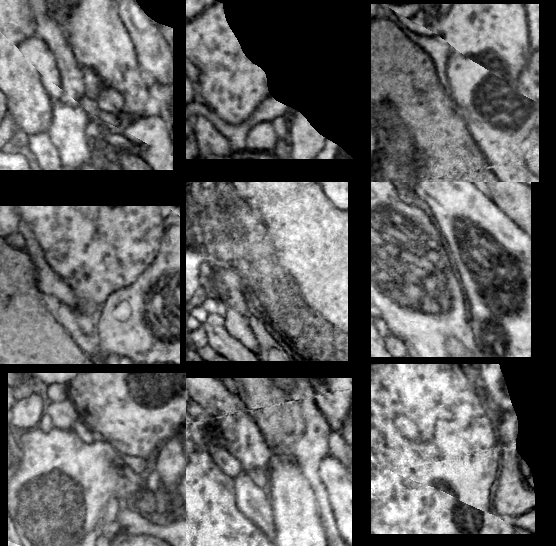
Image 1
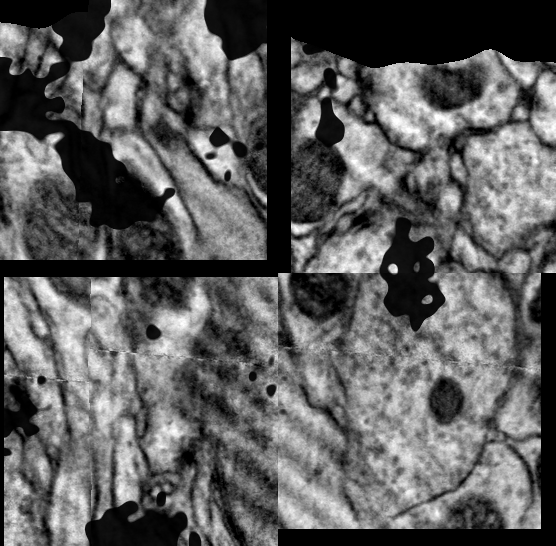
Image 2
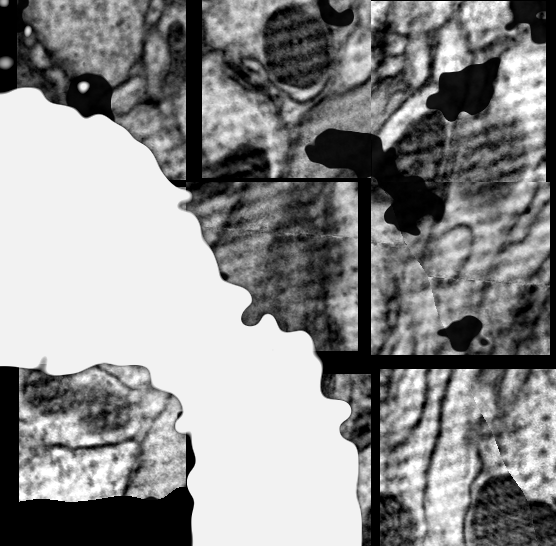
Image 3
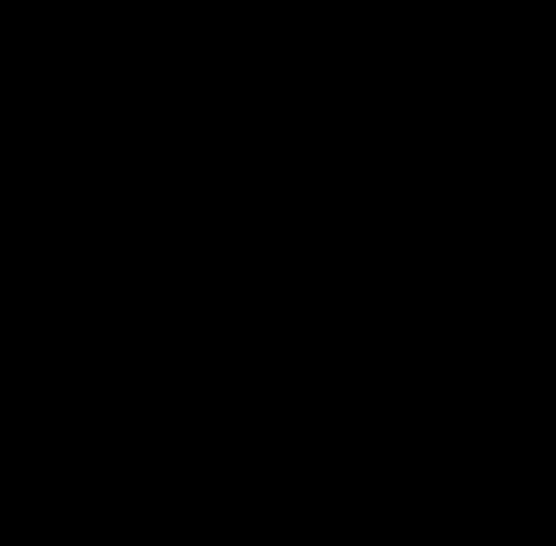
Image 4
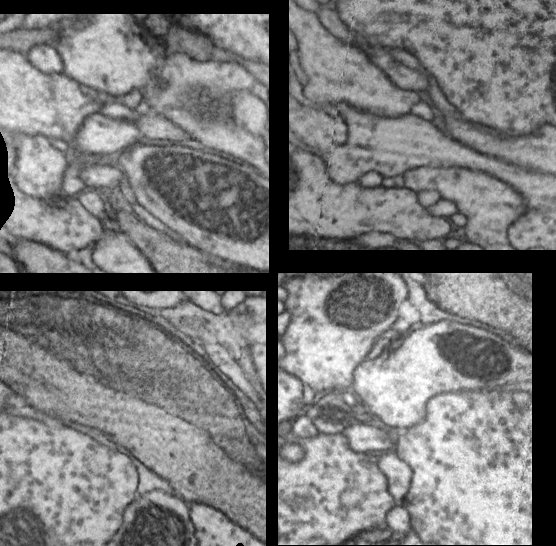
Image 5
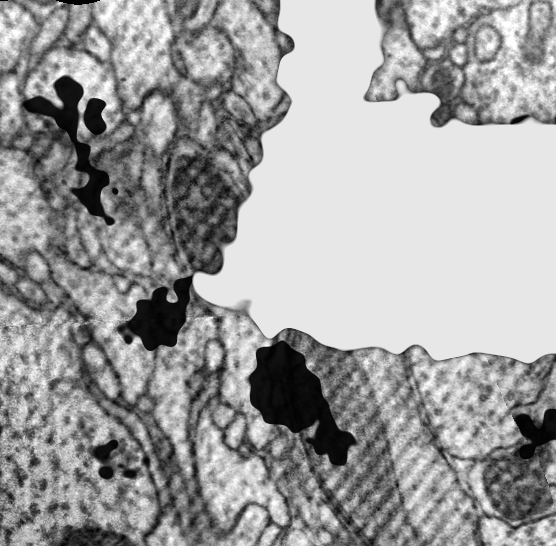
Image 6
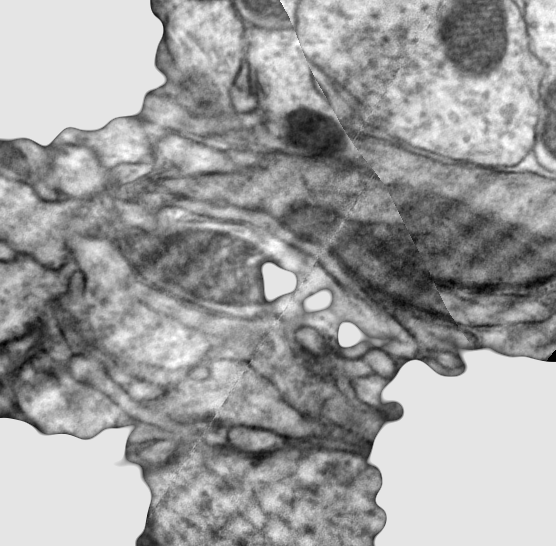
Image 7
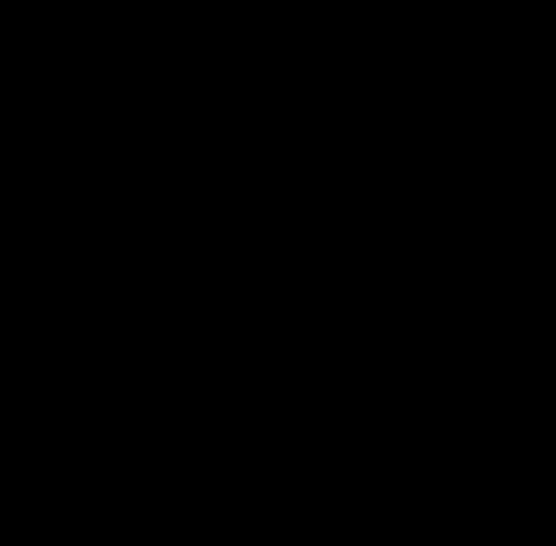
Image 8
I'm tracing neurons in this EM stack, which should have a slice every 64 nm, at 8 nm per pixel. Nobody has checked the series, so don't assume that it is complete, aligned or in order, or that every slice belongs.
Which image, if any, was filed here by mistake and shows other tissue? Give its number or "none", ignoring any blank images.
none

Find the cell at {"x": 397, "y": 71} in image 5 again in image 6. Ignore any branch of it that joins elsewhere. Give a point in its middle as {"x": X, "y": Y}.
{"x": 95, "y": 363}

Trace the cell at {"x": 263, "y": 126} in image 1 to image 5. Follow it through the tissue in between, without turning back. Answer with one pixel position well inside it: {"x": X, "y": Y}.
{"x": 399, "y": 522}

